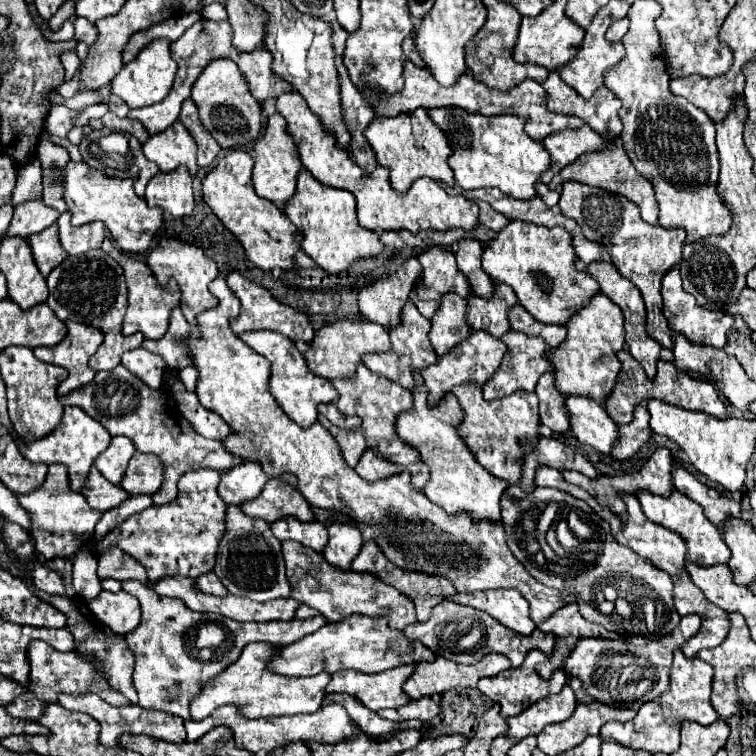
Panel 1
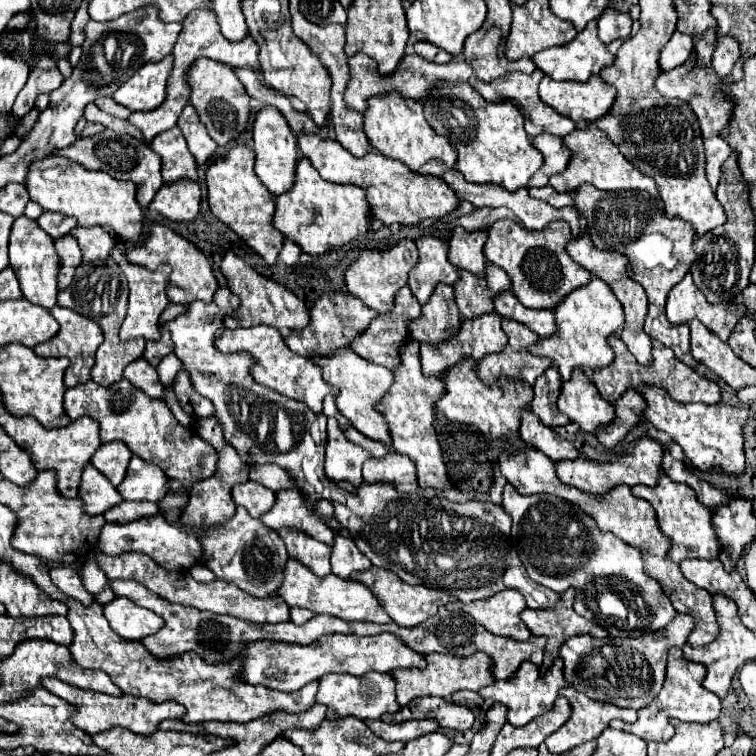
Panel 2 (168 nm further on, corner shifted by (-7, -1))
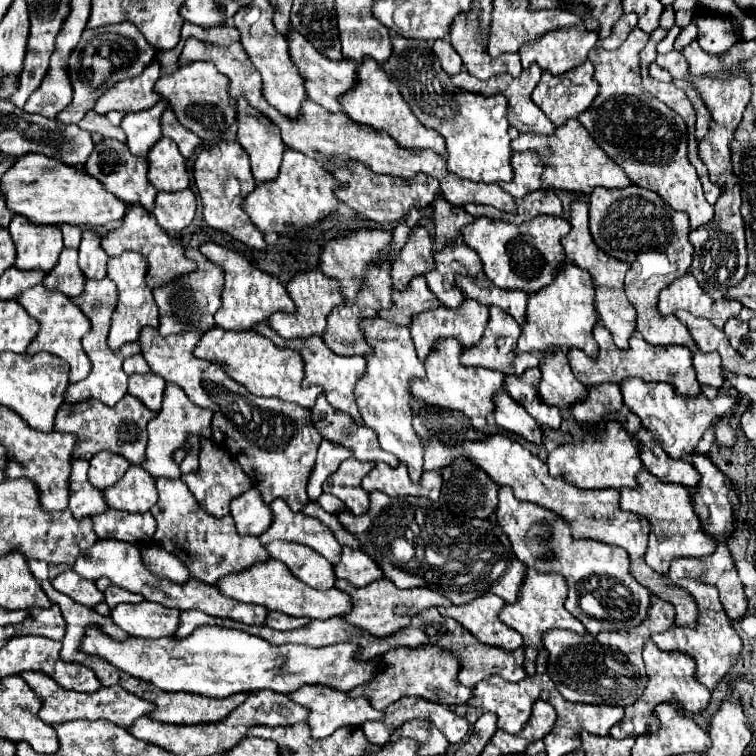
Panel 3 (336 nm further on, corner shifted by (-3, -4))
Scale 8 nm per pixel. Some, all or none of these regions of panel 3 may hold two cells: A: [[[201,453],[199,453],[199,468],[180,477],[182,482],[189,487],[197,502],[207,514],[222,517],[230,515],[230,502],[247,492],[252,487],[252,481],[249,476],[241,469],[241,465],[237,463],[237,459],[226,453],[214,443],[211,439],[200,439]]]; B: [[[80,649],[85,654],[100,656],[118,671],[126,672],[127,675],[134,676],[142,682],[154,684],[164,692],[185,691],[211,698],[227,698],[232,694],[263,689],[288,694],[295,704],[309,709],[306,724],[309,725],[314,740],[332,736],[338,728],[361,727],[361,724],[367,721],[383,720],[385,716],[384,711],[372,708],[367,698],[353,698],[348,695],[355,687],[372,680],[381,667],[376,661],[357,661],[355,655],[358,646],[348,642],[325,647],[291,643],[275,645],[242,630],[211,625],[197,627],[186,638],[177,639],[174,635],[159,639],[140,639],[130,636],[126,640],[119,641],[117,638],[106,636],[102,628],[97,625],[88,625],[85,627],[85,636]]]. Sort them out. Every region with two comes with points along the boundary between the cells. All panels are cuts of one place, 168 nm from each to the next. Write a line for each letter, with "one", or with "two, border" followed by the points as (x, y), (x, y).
A: one
B: two, border (347, 693), (337, 691), (325, 685), (306, 684), (288, 694)

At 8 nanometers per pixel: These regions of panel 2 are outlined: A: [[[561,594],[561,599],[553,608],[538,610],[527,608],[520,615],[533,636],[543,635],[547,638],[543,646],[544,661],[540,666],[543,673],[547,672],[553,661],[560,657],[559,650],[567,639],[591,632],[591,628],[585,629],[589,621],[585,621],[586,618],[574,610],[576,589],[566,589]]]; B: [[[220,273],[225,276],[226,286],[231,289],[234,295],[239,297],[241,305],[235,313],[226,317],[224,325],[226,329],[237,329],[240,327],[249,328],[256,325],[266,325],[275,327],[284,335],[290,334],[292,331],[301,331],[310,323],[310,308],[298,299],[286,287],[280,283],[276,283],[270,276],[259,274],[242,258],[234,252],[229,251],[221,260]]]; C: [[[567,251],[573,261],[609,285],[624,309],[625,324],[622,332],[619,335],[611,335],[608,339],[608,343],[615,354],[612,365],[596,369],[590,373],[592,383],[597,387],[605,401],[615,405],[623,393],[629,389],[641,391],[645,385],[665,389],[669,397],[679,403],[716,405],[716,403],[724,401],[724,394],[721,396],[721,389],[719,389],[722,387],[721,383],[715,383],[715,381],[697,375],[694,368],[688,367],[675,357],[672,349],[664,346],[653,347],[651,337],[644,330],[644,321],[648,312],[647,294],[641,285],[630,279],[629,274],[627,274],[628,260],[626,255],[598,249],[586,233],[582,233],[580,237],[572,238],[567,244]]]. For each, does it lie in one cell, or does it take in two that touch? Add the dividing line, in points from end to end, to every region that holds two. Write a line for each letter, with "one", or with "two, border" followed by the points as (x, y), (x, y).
A: one
B: one
C: two, border (619, 335), (640, 364), (650, 363), (651, 351), (654, 348)

